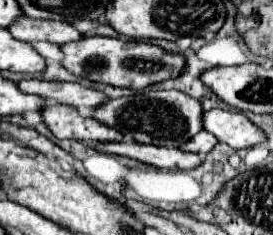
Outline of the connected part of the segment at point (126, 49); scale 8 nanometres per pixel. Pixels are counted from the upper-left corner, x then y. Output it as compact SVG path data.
M83 36L79 44L61 44L59 46L63 52L63 68L73 72L75 76L93 80L93 82L103 82L111 86L123 86L123 88L133 88L141 90L149 84L179 76L183 70L183 56L181 54L169 54L161 50L159 46L137 42L137 40L119 40L119 38L105 38L105 36Z

